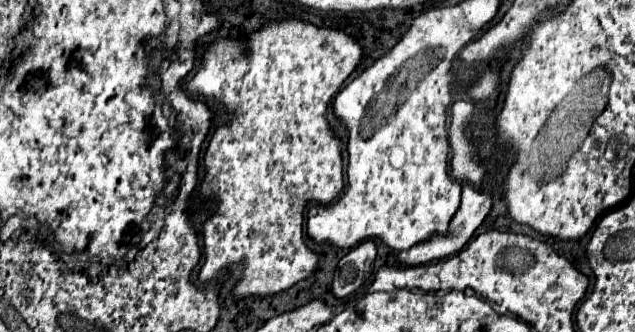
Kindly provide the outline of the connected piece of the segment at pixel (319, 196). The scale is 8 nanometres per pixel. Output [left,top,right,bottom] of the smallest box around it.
[188,19,362,297]

